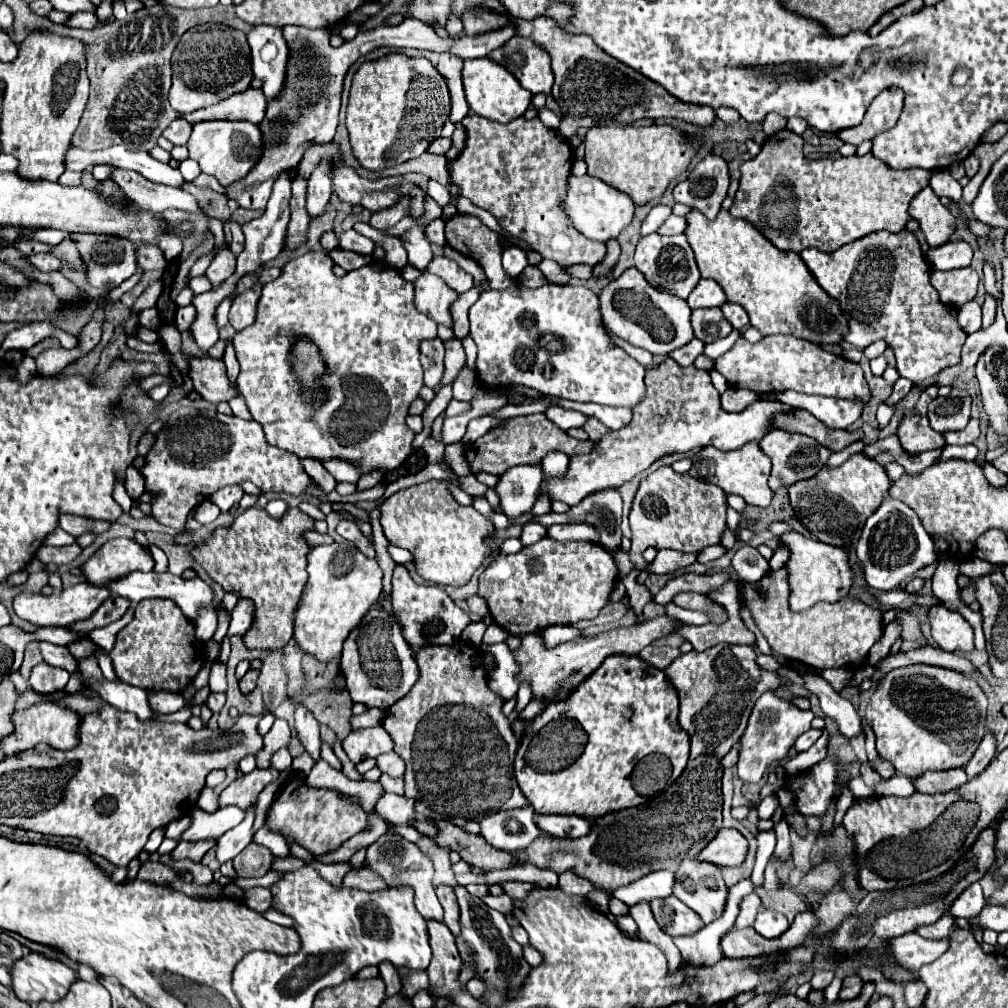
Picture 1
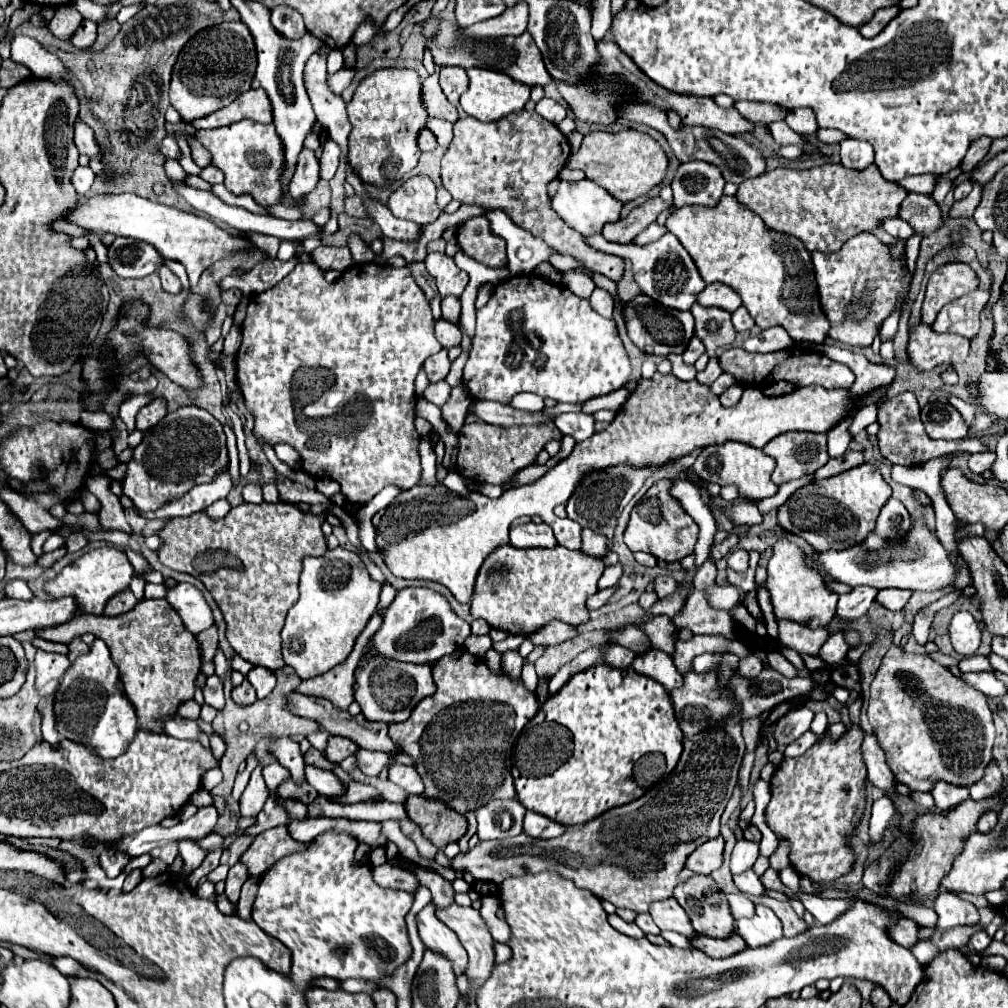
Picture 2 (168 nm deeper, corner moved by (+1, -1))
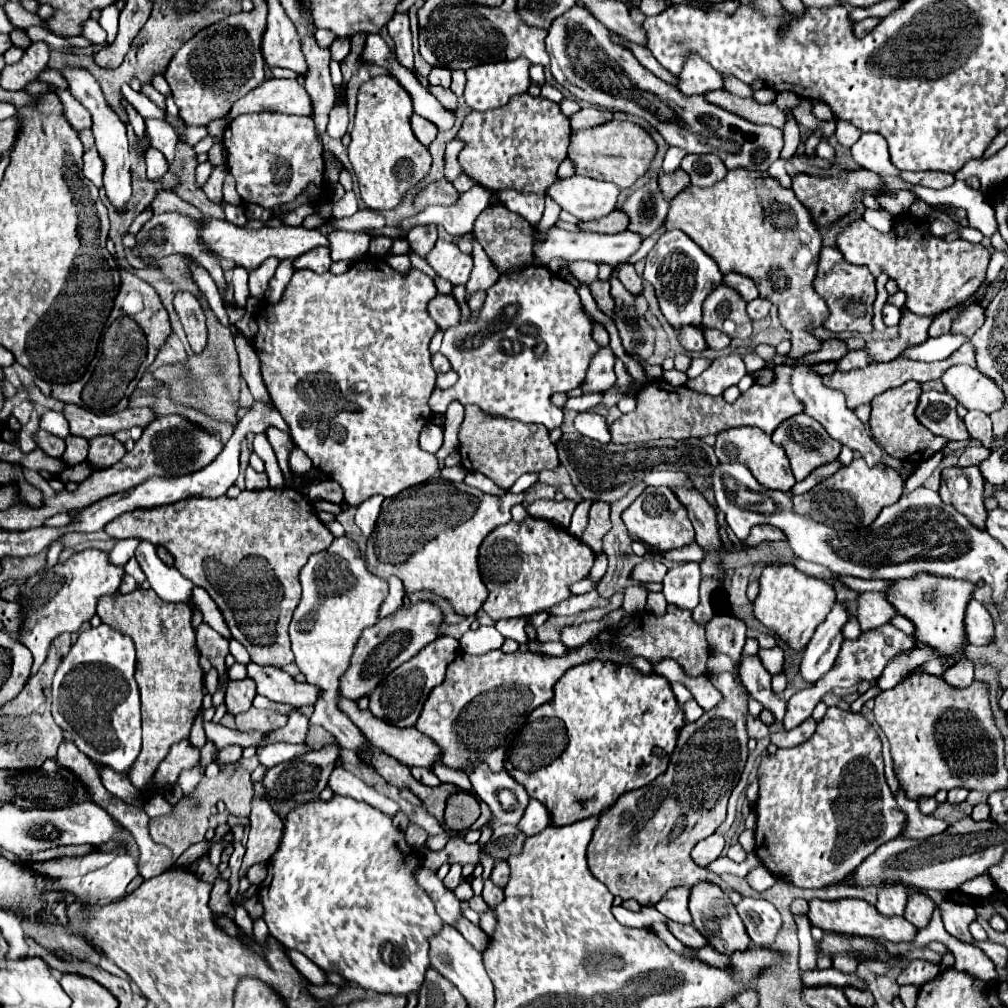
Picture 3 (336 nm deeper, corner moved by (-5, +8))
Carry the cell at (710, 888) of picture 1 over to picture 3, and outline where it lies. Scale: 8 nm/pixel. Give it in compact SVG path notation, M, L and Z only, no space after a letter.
M697 883L691 889L691 897L689 897L689 911L693 917L693 927L707 937L707 945L723 955L731 955L735 951L743 951L751 945L751 939L747 937L745 925L741 921L741 917L735 913L735 907L731 903L731 899L727 897L727 893L723 893L717 885L713 883Z

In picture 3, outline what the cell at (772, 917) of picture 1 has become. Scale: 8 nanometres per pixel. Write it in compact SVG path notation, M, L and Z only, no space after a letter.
M743 897L735 909L755 947L765 947L775 941L775 935L781 929L781 915L769 901Z

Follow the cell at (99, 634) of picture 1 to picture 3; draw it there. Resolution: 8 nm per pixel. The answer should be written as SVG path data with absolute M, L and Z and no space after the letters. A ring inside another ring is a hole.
M101 623L99 627L91 627L81 631L73 651L69 651L53 677L53 719L55 723L71 735L71 741L83 751L91 761L107 765L115 773L125 773L141 751L141 713L139 713L139 687L135 681L136 649L132 639L121 631ZM71 655L77 663L73 665Z

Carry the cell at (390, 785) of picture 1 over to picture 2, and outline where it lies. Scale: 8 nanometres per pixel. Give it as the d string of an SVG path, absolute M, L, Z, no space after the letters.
M393 764L389 768L389 780L397 786L401 786L407 794L415 794L419 796L423 792L423 782L419 778L419 774L413 770L413 766L401 766L401 764Z

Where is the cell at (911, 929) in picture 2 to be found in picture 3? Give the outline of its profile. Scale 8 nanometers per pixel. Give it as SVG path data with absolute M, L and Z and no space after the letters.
M813 899L809 903L809 923L811 927L819 927L821 931L833 931L833 933L855 933L863 937L877 937L877 939L887 939L887 941L911 941L917 933L917 927L907 923L903 917L881 917L877 909L865 901L857 899L843 899L843 901L819 901Z

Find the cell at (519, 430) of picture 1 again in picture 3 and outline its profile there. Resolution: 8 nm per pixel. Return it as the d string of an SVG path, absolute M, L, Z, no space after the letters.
M477 405L465 407L465 419L459 429L459 455L467 471L479 471L493 479L501 489L509 489L523 473L555 469L559 465L557 449L543 425L527 425L511 419L489 417Z

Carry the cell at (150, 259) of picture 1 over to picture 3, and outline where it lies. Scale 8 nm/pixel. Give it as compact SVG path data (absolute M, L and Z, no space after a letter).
M177 291L175 299L173 299L173 307L183 323L183 329L187 333L193 353L199 355L207 345L208 330L205 325L205 313L203 313L197 297L189 291Z

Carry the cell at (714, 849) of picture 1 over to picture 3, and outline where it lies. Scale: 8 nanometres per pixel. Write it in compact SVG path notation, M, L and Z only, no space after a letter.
M713 833L711 837L699 841L699 843L693 847L691 857L693 857L693 861L695 861L699 867L707 867L711 861L715 861L715 859L721 855L723 847L725 847L723 835Z

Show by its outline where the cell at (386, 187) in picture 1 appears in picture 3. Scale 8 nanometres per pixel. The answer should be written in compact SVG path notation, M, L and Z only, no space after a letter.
M441 179L419 193L419 197L415 199L415 207L425 209L429 205L453 205L457 203L457 199L459 199L459 193L455 191L455 187L449 181Z

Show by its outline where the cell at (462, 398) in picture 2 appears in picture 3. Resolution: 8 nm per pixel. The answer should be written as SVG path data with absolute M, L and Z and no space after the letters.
M453 401L449 407L447 407L447 413L445 413L445 441L441 445L441 449L435 453L435 457L439 461L443 461L451 451L457 449L457 431L461 427L461 421L463 421L463 405L459 401Z

